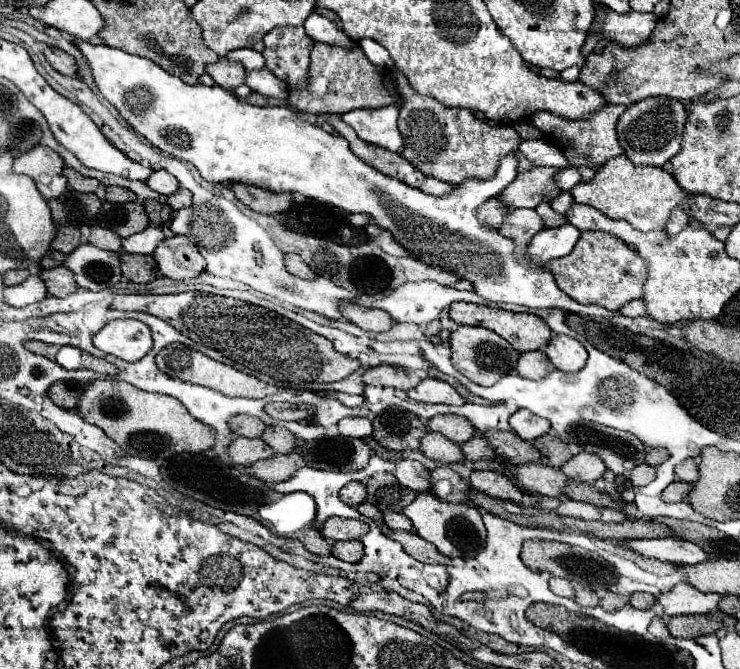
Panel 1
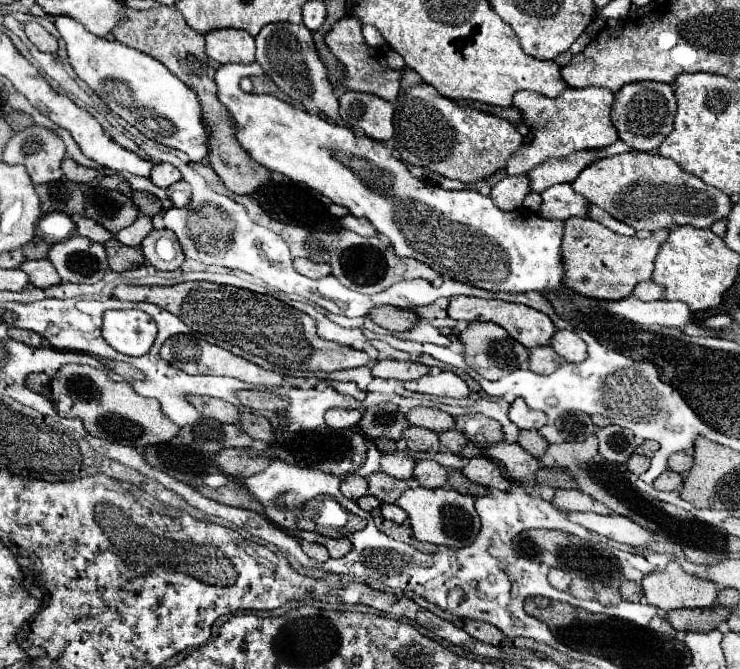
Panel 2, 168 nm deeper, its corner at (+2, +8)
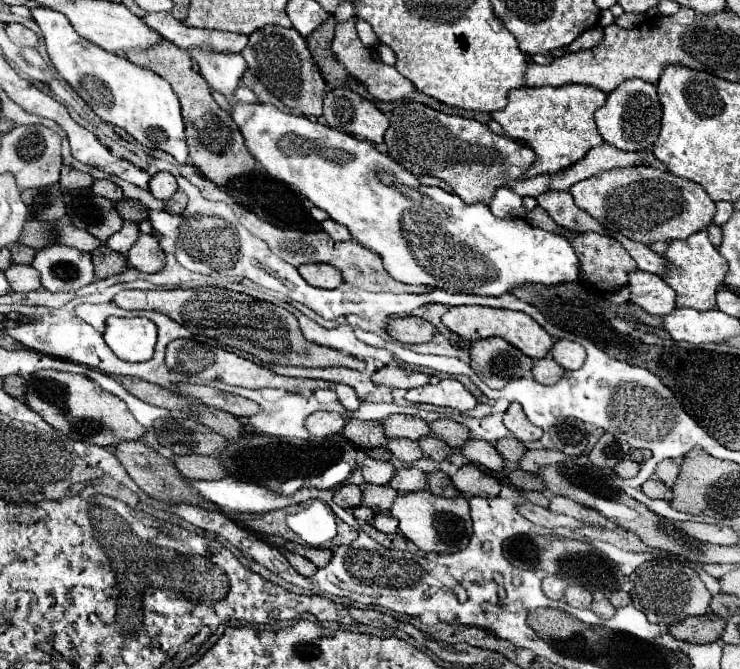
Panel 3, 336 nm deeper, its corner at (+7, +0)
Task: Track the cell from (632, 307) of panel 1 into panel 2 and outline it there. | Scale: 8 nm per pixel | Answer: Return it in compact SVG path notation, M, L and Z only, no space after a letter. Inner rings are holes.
M649 280L649 282L641 282L641 284L635 286L633 294L637 294L637 298L641 298L643 302L661 300L661 298L663 298L663 286L655 284L653 280Z

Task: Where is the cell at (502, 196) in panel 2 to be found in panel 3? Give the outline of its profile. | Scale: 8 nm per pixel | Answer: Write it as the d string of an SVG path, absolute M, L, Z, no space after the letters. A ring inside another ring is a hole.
M540 174L534 178L526 178L514 184L514 192L520 196L540 196L550 190L550 174Z

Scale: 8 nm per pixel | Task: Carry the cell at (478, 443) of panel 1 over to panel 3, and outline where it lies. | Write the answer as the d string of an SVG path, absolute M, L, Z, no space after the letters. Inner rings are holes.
M424 436L424 438L418 440L418 444L420 444L422 452L424 452L428 458L436 460L436 462L448 458L448 452L450 452L448 446L444 446L444 442L440 442L440 440L434 438L434 436Z

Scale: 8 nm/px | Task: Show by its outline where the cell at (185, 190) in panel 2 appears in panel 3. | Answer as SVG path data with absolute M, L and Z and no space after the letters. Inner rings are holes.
M178 190L178 192L166 202L166 210L172 212L172 214L182 214L184 208L186 208L186 204L188 204L188 196L186 196L182 190Z

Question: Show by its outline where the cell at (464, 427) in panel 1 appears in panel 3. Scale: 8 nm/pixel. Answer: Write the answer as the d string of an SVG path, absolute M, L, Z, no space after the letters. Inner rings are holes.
M394 414L388 416L384 422L384 436L386 438L410 438L410 440L420 440L422 436L430 434L430 426L416 416L406 416L406 414Z

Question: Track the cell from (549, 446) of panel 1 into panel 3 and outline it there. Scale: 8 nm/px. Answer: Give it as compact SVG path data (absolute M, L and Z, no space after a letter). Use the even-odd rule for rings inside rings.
M504 438L504 440L498 440L496 442L496 450L500 450L500 456L506 460L506 462L512 462L516 464L520 460L520 454L524 454L524 444L520 444L516 438Z

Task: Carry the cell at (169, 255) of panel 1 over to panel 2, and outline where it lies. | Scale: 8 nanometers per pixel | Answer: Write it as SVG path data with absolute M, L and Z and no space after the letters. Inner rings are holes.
M153 230L141 242L141 250L147 262L157 270L177 270L185 260L185 252L171 230Z

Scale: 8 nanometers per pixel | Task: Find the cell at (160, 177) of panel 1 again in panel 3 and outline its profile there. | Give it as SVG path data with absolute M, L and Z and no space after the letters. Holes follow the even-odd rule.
M158 172L150 178L150 192L158 200L168 200L176 190L178 190L176 178L170 172Z

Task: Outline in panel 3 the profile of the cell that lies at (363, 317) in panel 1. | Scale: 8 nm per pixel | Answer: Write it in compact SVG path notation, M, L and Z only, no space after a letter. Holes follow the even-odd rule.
M408 316L408 318L392 320L388 324L386 332L404 344L424 344L424 342L432 340L432 336L436 334L436 328L434 328L434 324L424 322L422 318Z

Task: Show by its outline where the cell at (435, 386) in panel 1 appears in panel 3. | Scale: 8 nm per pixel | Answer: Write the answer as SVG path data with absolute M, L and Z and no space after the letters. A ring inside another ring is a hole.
M446 378L446 380L440 380L438 384L428 384L422 388L408 390L406 400L416 402L416 404L458 408L460 412L472 410L478 404L478 400L454 378Z

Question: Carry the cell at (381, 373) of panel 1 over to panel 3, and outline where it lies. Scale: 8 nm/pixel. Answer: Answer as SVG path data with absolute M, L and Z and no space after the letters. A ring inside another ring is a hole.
M388 364L388 366L384 366L384 368L380 368L378 372L372 374L372 382L384 384L384 386L390 386L390 388L410 390L410 388L420 388L420 386L428 384L430 376L424 374L424 372L418 372L418 370L402 368L398 364Z

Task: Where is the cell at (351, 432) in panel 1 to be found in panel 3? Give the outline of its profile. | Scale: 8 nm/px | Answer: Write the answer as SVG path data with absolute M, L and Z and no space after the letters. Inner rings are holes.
M314 412L306 418L304 424L312 436L326 438L326 436L336 434L344 428L344 418L336 412Z

